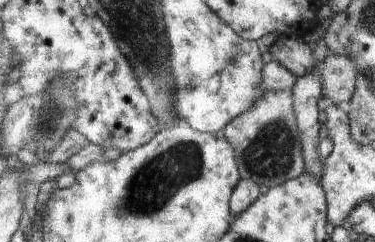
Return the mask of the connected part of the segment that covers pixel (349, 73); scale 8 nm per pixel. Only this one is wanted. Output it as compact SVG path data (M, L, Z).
M332 54L321 65L321 73L325 85L325 97L329 97L337 105L351 102L359 83L358 64L345 55Z

